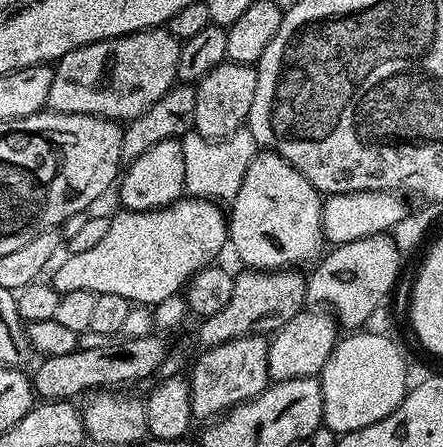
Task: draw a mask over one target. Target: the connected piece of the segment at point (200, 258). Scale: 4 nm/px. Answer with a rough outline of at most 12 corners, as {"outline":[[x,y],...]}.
{"outline":[[215,201],[121,209],[50,274],[144,308],[229,245]]}

